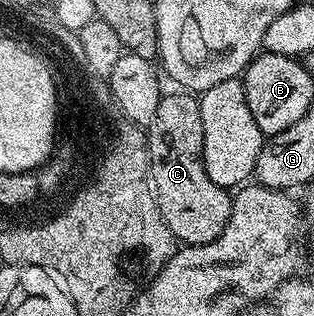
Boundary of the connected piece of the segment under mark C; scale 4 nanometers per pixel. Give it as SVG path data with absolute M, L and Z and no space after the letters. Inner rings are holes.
M173 90L173 93L162 95L159 110L155 110L155 118L147 126L147 155L153 193L157 195L157 205L163 214L163 222L171 230L171 234L182 245L210 244L219 234L223 234L223 226L231 218L233 209L232 195L226 189L215 186L211 178L207 178L205 163L201 161L203 154L203 105L196 95L184 90Z

